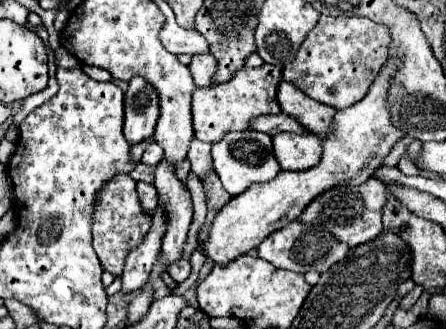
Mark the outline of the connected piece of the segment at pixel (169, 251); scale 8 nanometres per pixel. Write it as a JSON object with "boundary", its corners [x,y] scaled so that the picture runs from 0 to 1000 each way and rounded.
{"boundary":[[[368,486],[350,505],[345,565],[359,596],[359,626],[368,626],[372,657],[372,711],[363,736],[363,772],[377,802],[408,784],[422,687],[430,675],[430,602],[417,565],[395,541],[386,505]]]}

